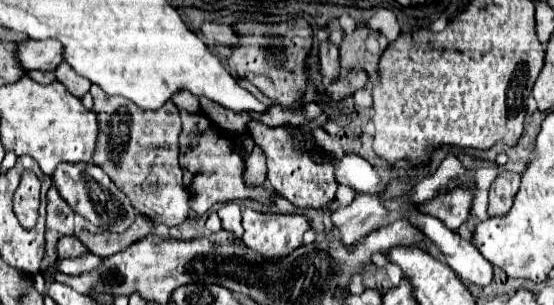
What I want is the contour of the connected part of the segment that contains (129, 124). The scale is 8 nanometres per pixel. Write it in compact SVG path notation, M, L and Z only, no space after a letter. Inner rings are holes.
M92 86L94 112L98 116L98 140L92 156L92 164L100 166L110 180L130 198L136 214L142 214L154 222L154 226L178 226L190 218L188 194L182 186L182 172L178 166L178 136L180 114L174 102L164 108L144 112L130 100L120 96L108 96L100 88ZM124 108L124 110L118 110Z

